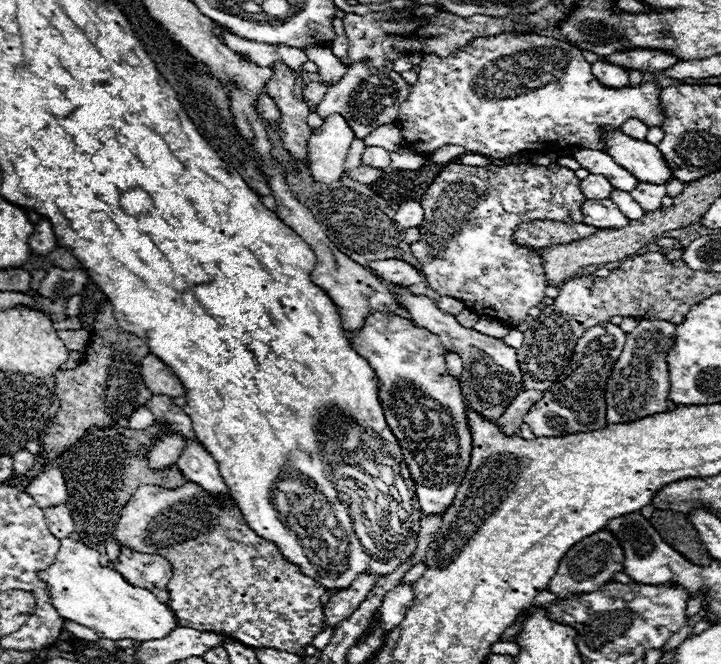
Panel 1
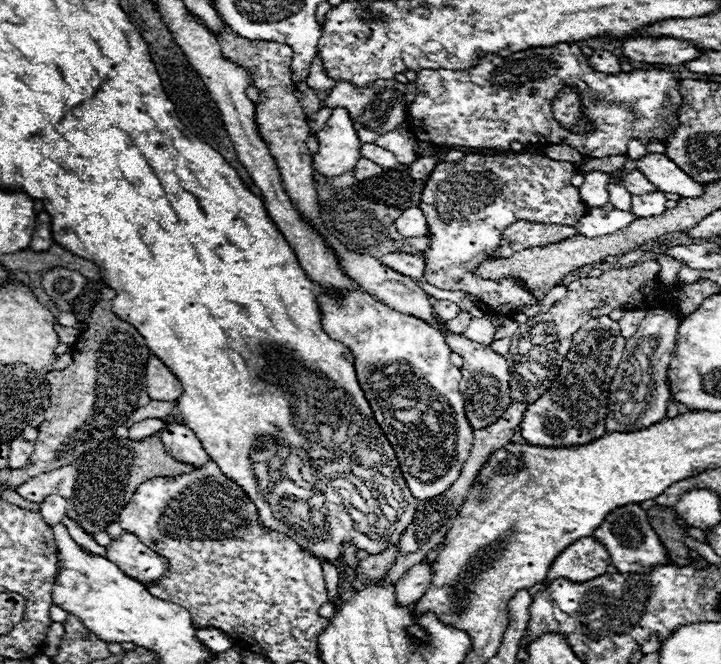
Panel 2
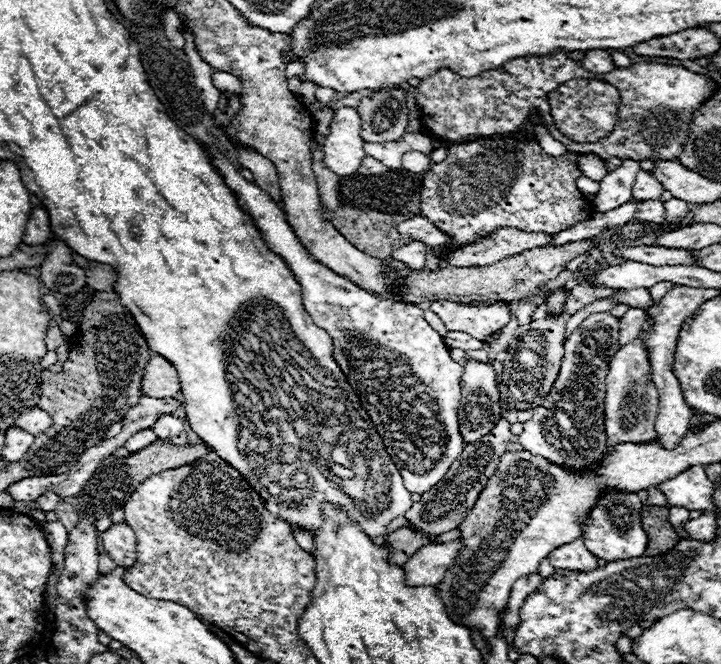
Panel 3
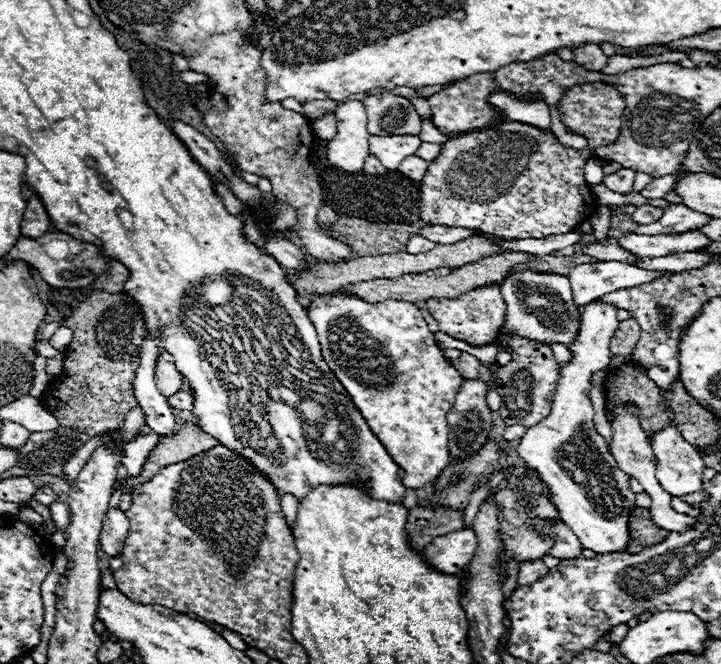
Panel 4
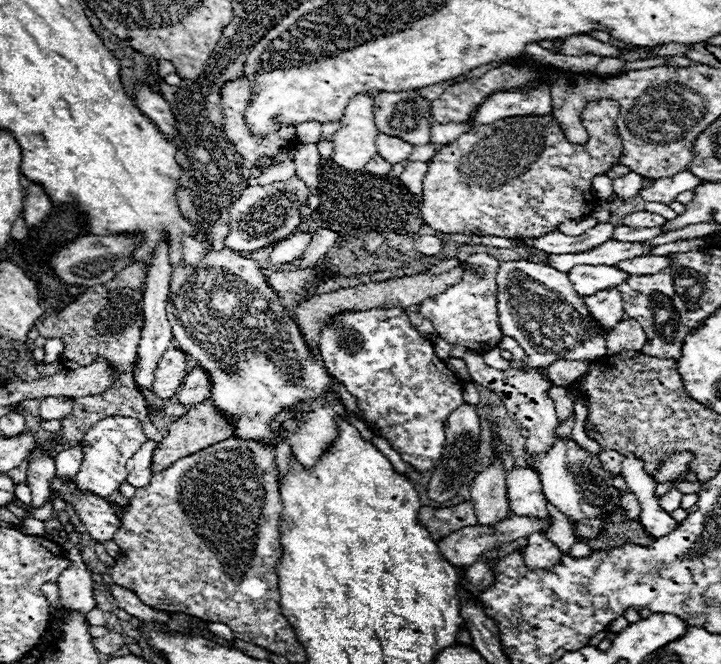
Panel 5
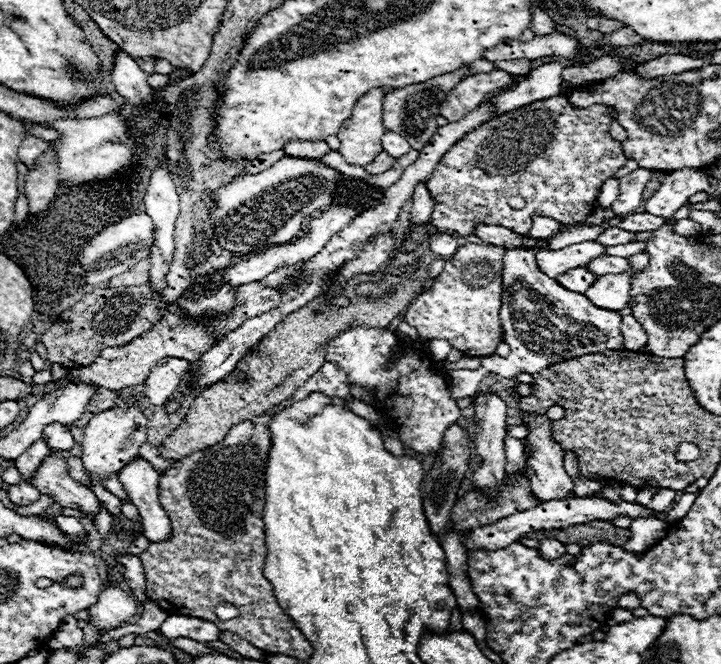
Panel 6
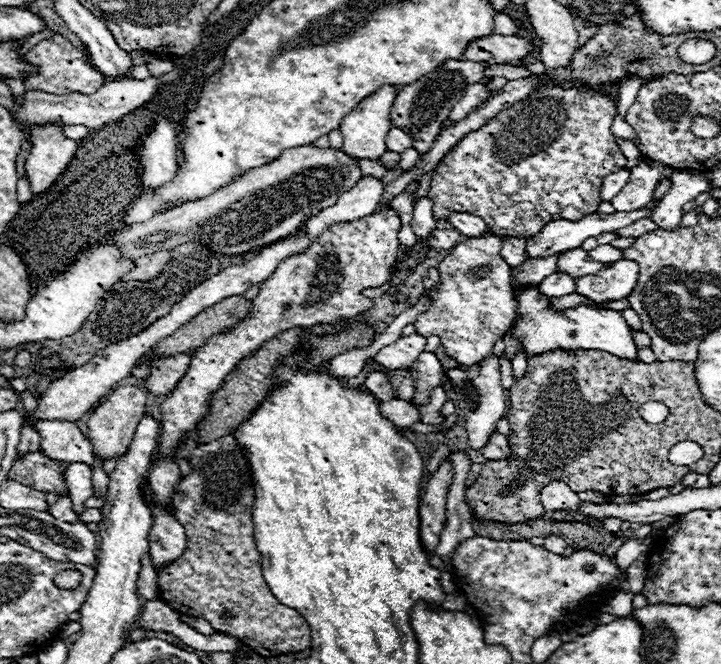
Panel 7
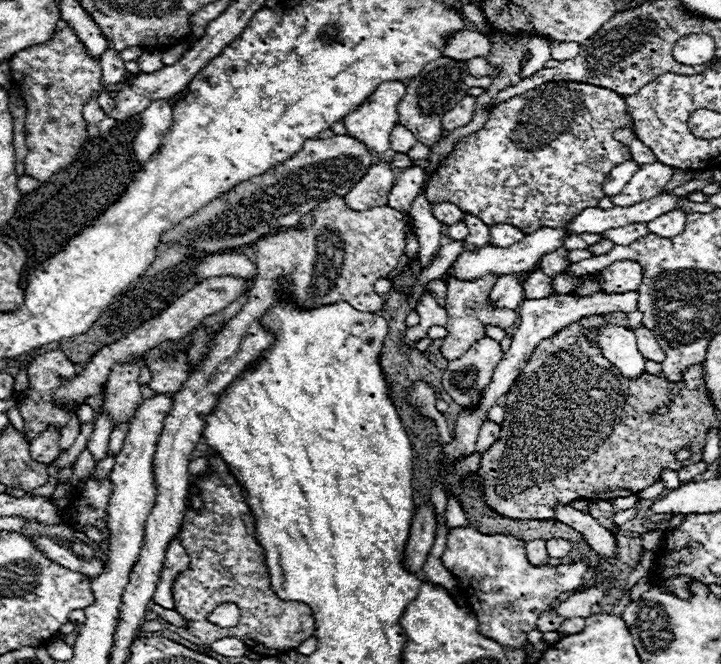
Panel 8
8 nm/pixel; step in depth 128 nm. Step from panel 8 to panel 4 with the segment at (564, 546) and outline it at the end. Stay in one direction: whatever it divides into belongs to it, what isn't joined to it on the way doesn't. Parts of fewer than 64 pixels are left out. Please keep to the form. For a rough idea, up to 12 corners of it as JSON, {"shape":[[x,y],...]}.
{"shape":[[542,558],[522,562],[518,584],[536,582],[548,572]]}

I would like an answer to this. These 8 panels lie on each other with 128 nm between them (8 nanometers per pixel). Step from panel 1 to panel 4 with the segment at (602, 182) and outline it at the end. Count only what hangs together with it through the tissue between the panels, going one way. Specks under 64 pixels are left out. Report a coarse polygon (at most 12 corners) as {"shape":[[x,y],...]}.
{"shape":[[592,160],[586,164],[584,176],[588,184],[602,184],[602,162]]}

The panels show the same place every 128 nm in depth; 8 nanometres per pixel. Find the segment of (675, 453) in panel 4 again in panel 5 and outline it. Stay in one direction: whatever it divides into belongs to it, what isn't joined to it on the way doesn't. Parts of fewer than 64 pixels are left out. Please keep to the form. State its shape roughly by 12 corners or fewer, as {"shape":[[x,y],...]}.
{"shape":[[684,450],[664,462],[656,482],[680,482],[692,456]]}

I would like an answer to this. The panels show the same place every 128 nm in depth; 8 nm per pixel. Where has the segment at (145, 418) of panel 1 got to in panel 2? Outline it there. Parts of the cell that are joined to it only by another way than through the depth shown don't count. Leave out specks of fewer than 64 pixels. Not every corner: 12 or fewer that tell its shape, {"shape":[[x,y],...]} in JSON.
{"shape":[[158,418],[136,422],[130,430],[132,440],[150,438],[162,426]]}

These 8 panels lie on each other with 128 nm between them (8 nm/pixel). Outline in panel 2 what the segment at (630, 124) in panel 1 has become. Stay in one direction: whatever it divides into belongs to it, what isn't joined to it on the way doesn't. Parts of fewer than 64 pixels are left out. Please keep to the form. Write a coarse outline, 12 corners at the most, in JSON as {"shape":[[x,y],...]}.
{"shape":[[630,140],[624,170],[636,170],[636,160],[646,154],[646,146]]}

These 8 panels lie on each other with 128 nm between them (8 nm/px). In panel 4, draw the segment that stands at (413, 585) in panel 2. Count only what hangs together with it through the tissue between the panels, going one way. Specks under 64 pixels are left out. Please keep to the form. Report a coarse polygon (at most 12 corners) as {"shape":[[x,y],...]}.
{"shape":[[462,528],[424,548],[438,572],[458,574],[472,560],[476,532]]}

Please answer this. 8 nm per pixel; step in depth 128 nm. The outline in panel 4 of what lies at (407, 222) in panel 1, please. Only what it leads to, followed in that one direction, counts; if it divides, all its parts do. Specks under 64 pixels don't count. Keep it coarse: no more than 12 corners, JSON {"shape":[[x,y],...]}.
{"shape":[[426,226],[418,234],[436,244],[456,244],[480,230]]}

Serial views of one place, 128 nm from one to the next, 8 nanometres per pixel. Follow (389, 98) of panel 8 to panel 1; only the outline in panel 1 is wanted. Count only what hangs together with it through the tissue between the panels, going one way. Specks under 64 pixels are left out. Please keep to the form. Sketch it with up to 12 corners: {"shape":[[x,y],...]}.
{"shape":[[332,114],[308,140],[316,182],[334,182],[354,140]]}

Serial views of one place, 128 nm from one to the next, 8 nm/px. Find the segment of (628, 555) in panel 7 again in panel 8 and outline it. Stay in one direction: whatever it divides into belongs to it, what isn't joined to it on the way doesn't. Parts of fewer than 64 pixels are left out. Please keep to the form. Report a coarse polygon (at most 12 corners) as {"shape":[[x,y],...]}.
{"shape":[[612,582],[576,592],[554,608],[556,616],[588,618]]}

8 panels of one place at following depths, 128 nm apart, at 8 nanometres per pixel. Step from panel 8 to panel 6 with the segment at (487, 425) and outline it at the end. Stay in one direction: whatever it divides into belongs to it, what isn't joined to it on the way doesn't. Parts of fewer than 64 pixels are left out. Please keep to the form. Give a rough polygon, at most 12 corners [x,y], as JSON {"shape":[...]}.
{"shape":[[506,436],[506,472],[524,470],[524,442]]}

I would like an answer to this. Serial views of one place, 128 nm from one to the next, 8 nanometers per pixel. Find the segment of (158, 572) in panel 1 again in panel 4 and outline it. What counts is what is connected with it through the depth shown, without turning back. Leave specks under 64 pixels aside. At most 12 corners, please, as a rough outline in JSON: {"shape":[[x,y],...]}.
{"shape":[[120,508],[102,518],[100,548],[120,556],[130,522]]}

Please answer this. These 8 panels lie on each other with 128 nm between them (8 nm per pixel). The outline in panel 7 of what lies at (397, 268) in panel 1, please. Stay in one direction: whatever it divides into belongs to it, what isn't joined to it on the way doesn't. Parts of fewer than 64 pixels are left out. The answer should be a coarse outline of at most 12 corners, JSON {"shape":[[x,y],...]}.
{"shape":[[436,230],[430,236],[430,246],[452,250],[460,242],[456,230]]}

